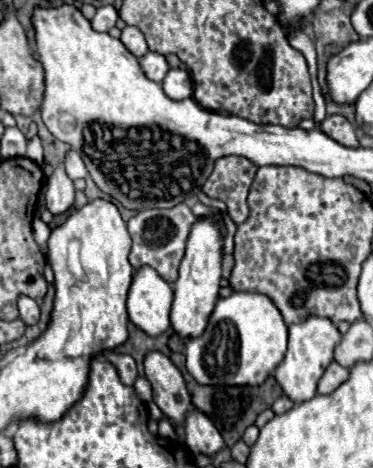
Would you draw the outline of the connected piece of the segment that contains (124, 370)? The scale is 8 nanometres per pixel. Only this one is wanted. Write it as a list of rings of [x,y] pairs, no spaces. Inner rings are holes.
[[[103,351],[101,355],[116,367],[120,381],[124,385],[134,385],[134,381],[136,381],[136,361],[130,355],[120,355],[120,353],[113,351]]]

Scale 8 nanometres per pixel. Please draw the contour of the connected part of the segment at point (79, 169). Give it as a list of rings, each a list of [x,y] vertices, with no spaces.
[[[68,151],[66,159],[64,159],[64,165],[66,165],[66,173],[70,179],[84,179],[88,175],[86,167],[84,167],[84,161],[80,159],[80,155],[76,151]]]

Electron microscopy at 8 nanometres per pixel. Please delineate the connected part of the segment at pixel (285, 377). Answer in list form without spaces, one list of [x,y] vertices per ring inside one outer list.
[[[312,315],[296,325],[290,325],[288,335],[290,335],[288,351],[286,351],[286,357],[282,359],[282,363],[274,369],[274,377],[278,379],[280,387],[292,401],[302,403],[316,395],[316,383],[318,383],[320,375],[324,373],[324,369],[328,367],[328,363],[332,361],[332,351],[334,351],[336,343],[340,343],[340,331],[336,329],[336,325],[330,319]]]

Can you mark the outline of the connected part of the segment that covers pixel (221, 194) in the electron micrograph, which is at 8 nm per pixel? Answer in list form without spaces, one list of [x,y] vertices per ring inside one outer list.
[[[228,155],[220,157],[214,163],[212,175],[202,185],[202,191],[212,197],[220,199],[228,207],[228,215],[236,225],[242,225],[248,219],[248,189],[256,177],[258,165],[254,165],[250,159]]]

